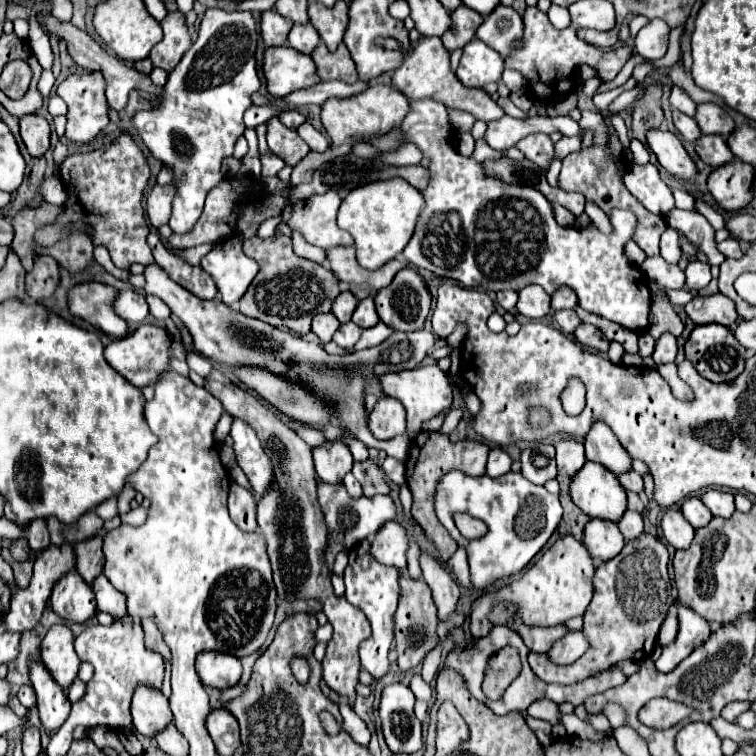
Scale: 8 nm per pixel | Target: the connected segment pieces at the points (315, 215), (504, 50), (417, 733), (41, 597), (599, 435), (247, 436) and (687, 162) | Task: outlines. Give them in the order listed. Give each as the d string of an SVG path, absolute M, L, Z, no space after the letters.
M334 190L322 196L310 196L308 200L292 204L294 212L288 220L288 226L292 230L300 230L310 244L324 250L334 246L352 246L354 238L336 224L336 212L340 204L342 200Z
M498 6L494 12L490 12L482 26L476 32L478 40L486 42L490 48L494 48L502 58L510 56L516 48L522 44L524 26L520 14L510 6Z
M390 684L380 698L382 734L394 754L414 754L422 748L420 720L414 714L414 694L404 684Z
M64 542L62 546L50 546L48 550L38 554L38 558L34 562L34 576L32 576L28 588L16 588L16 592L12 592L12 604L6 614L8 630L26 632L26 630L36 628L36 624L42 618L42 612L48 606L52 586L56 584L56 580L60 580L64 574L68 574L72 568L74 568L74 550L72 550L72 544L68 544L68 542Z
M596 422L592 426L592 430L584 440L584 446L586 446L586 458L590 462L606 466L616 476L632 470L632 456L622 448L612 430L602 422Z
M234 418L230 436L234 438L234 452L236 452L238 466L250 478L254 492L262 496L274 478L270 458L264 454L260 440L256 432L252 430L252 426L248 426L244 420Z
M650 130L646 138L648 138L648 146L656 154L658 162L672 176L682 178L682 180L690 180L698 172L694 160L684 150L684 146L676 134L666 132L666 130Z

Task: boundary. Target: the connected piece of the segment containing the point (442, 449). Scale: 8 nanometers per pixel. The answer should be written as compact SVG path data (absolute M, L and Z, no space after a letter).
M422 432L410 446L410 458L408 458L408 464L406 464L406 480L408 480L408 486L412 490L412 498L414 498L412 516L424 528L426 536L436 544L438 558L442 562L446 562L458 550L458 544L450 538L448 530L440 524L440 520L436 516L436 510L434 510L436 486L442 480L442 476L448 474L450 470L460 470L468 476L484 476L488 452L490 452L490 448L482 442L474 442L474 440L450 442L450 438L440 434L440 432Z

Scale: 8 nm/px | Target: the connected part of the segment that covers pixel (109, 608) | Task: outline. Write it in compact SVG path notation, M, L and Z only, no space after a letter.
M100 576L96 578L96 582L92 584L92 590L96 594L96 600L98 600L98 610L100 612L106 612L110 616L114 616L116 620L120 618L128 618L128 610L126 610L126 596L116 590L108 578Z

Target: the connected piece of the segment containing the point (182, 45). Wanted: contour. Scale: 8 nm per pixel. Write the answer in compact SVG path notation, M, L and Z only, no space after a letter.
M178 10L166 14L166 18L162 20L162 28L164 28L164 38L150 50L148 58L152 60L154 66L170 72L180 62L188 46L192 46L192 40L186 28L184 14Z

